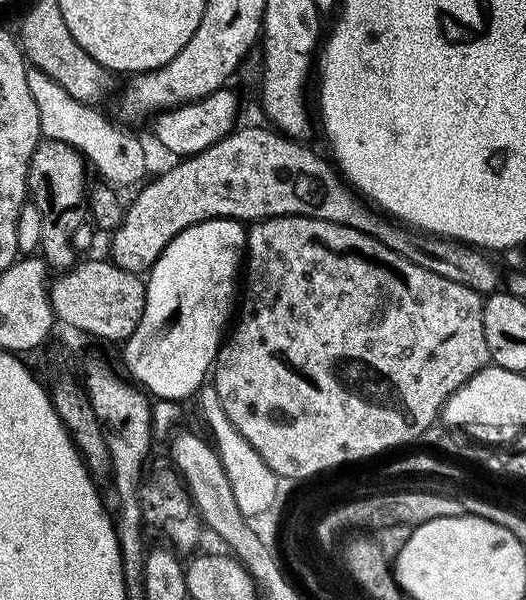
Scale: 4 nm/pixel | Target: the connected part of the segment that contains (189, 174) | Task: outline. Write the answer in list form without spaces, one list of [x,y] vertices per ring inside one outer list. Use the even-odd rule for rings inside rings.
[[[236,127],[234,132],[213,142],[213,146],[203,152],[175,162],[168,172],[161,173],[156,180],[148,179],[142,185],[143,192],[136,194],[135,204],[126,205],[121,226],[110,233],[111,263],[130,272],[146,273],[157,262],[157,258],[174,236],[181,234],[181,230],[206,220],[230,217],[240,222],[258,222],[272,220],[274,216],[304,216],[361,230],[366,236],[389,246],[389,250],[401,254],[401,258],[409,258],[409,262],[425,270],[433,270],[433,274],[441,274],[441,278],[449,278],[449,282],[461,282],[461,286],[469,286],[469,290],[478,292],[484,298],[492,292],[500,291],[505,276],[502,271],[499,273],[499,268],[490,260],[490,255],[471,247],[470,244],[461,244],[458,240],[444,240],[441,236],[430,236],[428,232],[417,232],[406,224],[384,216],[339,175],[328,159],[322,160],[313,149],[303,145],[306,143],[288,138],[278,130],[267,128]]]

